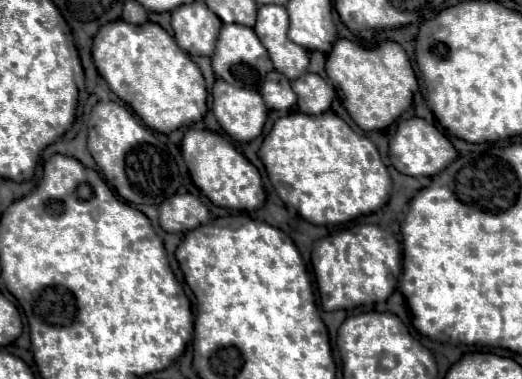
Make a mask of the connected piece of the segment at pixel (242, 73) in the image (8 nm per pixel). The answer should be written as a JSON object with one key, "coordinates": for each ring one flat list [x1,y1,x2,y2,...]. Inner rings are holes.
{"coordinates":[[223,25,221,27,217,49,215,49,215,55,211,57,211,61,213,61,213,71,217,77,227,81,229,85,243,87,243,89,255,89,255,91,259,91,263,87,267,73,273,69,267,49,261,45,255,31,251,27,243,27,243,25]]}

